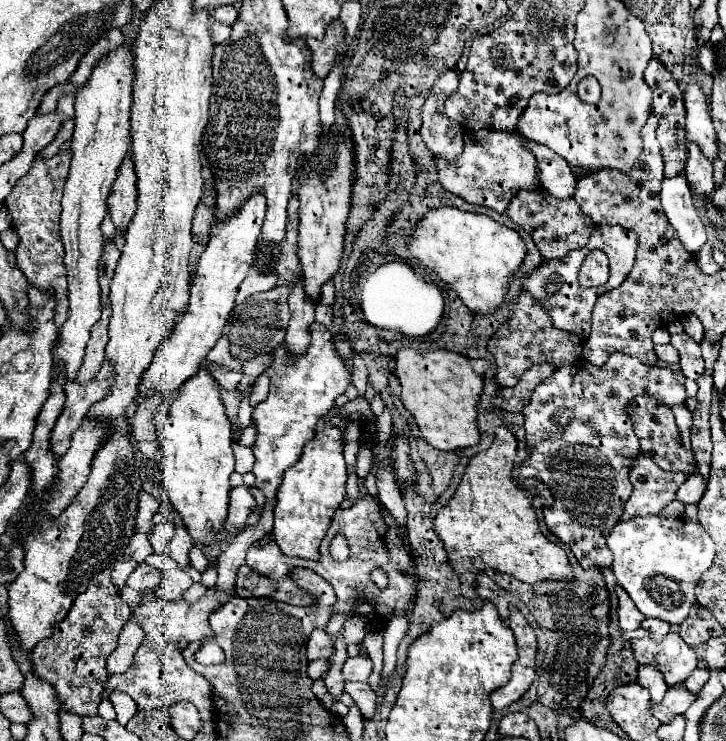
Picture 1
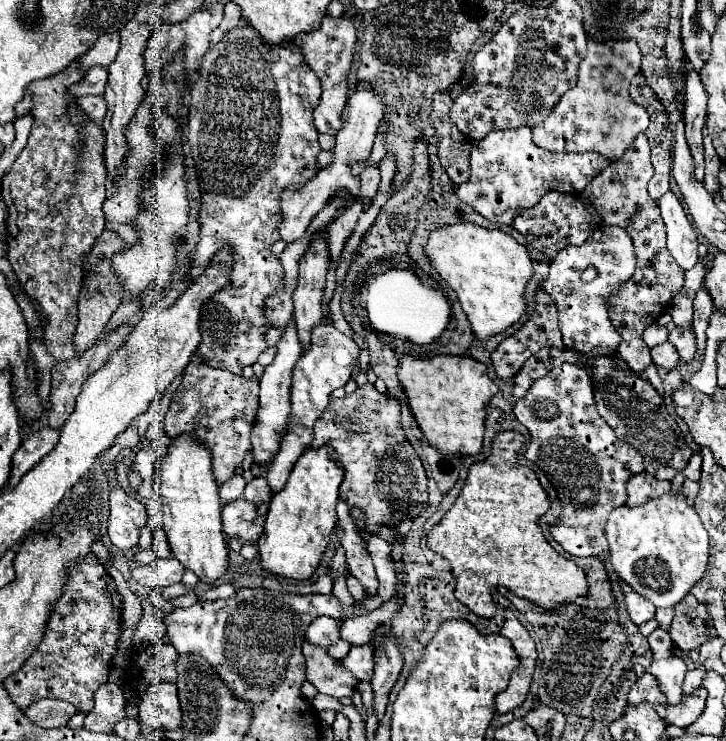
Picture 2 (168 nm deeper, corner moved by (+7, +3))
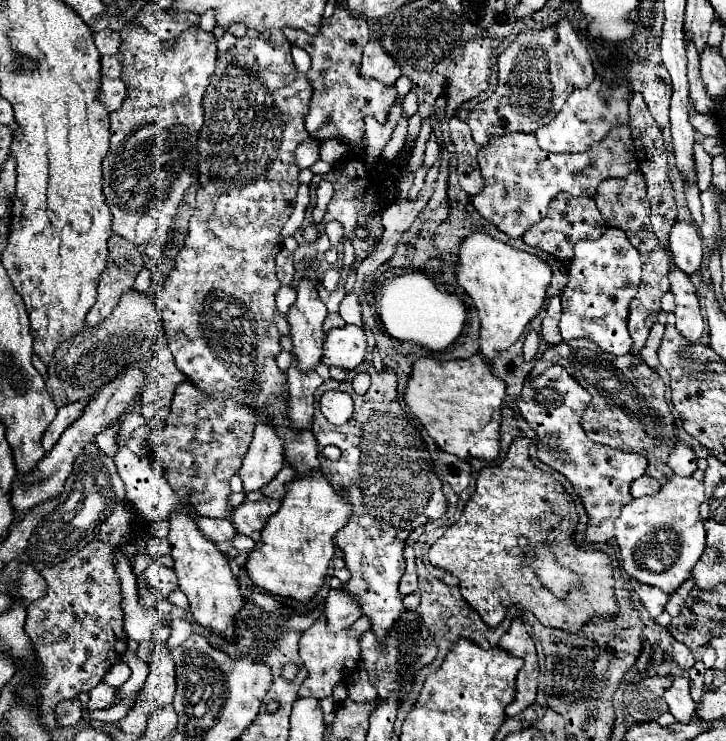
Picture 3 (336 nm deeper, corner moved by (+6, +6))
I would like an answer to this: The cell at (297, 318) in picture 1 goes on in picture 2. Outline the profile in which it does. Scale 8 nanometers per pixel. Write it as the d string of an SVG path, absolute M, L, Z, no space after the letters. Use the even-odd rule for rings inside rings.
M291 320L279 342L275 344L277 348L277 354L273 358L273 364L269 364L261 376L261 392L259 392L259 412L257 412L257 420L255 420L255 428L251 432L251 444L253 444L253 454L255 454L255 462L261 464L261 462L269 462L275 458L277 450L279 450L279 438L277 438L277 432L285 430L287 426L287 418L289 418L289 412L291 412L291 402L289 402L289 386L291 386L291 370L297 362L297 358L301 356L303 352L303 346L297 338L297 328L295 328L295 322Z

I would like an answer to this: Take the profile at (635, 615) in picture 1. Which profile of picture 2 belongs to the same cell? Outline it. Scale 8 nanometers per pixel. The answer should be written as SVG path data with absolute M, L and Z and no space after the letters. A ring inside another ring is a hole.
M619 582L623 596L625 596L625 606L627 606L627 614L631 618L631 622L635 622L637 626L641 626L643 622L649 622L655 614L655 606L651 602L647 602L645 598L641 598L637 592L629 590L629 586L625 586L625 582Z

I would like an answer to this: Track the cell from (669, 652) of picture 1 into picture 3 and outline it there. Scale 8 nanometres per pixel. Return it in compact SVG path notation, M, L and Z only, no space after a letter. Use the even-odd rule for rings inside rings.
M686 677L674 679L672 687L664 693L664 701L668 703L668 711L674 715L676 721L690 723L690 719L694 715L694 709L696 709L696 703L690 697L688 679Z

